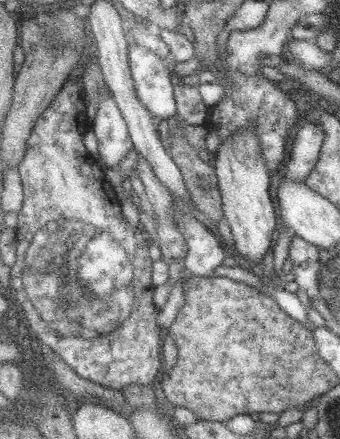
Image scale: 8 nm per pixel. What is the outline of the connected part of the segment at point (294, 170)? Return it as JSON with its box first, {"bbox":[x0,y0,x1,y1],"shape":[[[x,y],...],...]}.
{"bbox":[284,120,324,182],"shape":[[[305,120],[295,128],[296,136],[290,139],[292,151],[284,176],[292,182],[304,182],[317,161],[324,135],[320,126]]]}

